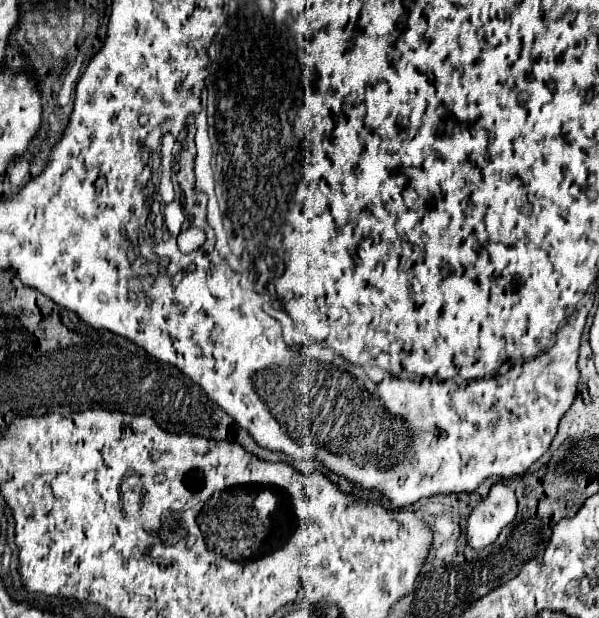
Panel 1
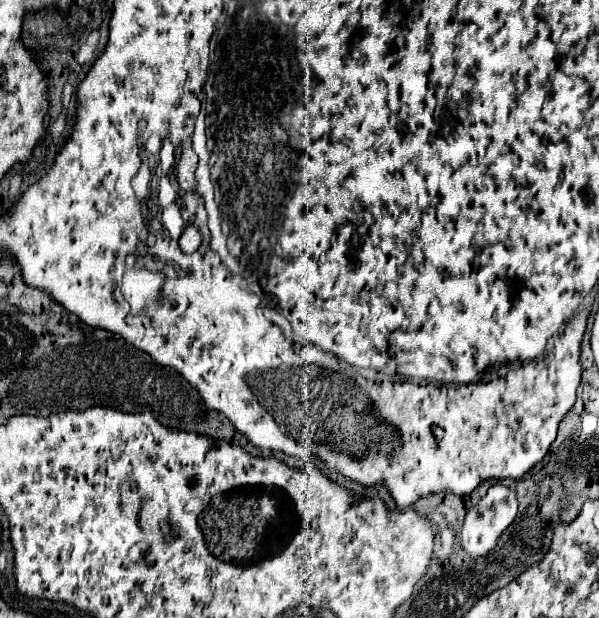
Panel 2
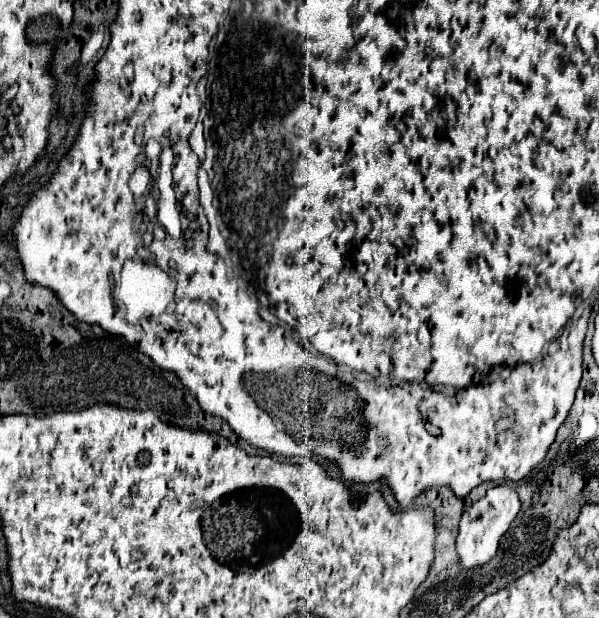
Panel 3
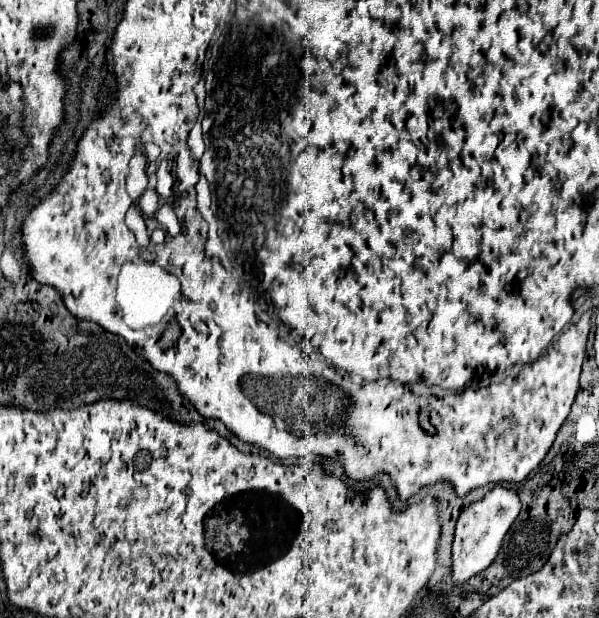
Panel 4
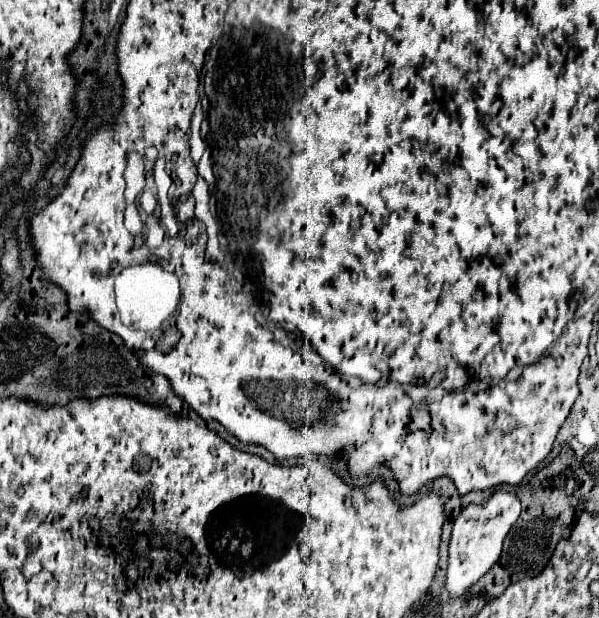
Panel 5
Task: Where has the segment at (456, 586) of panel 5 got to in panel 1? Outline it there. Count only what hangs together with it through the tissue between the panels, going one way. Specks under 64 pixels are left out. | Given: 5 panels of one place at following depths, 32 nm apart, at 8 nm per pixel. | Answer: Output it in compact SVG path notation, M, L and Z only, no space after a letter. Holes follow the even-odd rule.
M504 482L494 484L490 494L474 508L474 512L468 518L466 524L468 544L476 552L486 550L498 538L500 530L514 520L516 510L518 502L514 488L506 486Z

